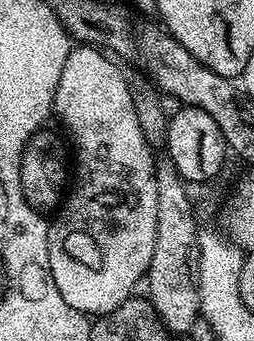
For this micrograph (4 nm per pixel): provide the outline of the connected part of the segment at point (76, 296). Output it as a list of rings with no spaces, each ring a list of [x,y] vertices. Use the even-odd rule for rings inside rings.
[[[75,46],[65,58],[65,66],[61,66],[61,78],[55,87],[55,103],[53,105],[54,115],[59,115],[59,120],[65,127],[71,131],[71,140],[75,143],[75,152],[73,148],[73,160],[79,165],[73,168],[73,183],[70,185],[69,191],[66,193],[65,199],[62,201],[61,207],[54,213],[55,221],[50,221],[47,229],[47,253],[49,254],[49,270],[53,282],[57,286],[57,290],[61,294],[61,298],[65,298],[65,302],[73,310],[82,312],[88,318],[98,318],[107,315],[108,312],[117,310],[117,306],[121,306],[126,300],[132,299],[133,292],[131,287],[135,283],[142,281],[147,274],[147,267],[153,258],[153,246],[157,238],[157,182],[155,174],[157,165],[151,155],[153,149],[148,144],[145,134],[141,130],[141,126],[135,121],[132,108],[133,96],[129,91],[127,93],[127,80],[119,73],[119,68],[115,64],[110,64],[106,60],[108,57],[104,55],[100,49],[94,46]]]

